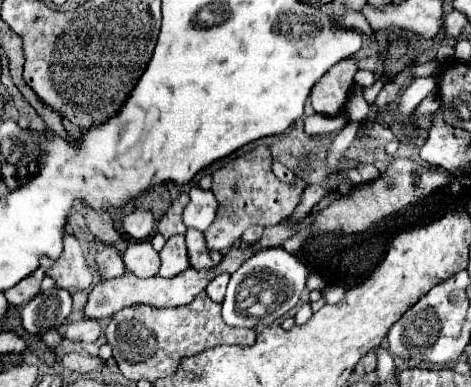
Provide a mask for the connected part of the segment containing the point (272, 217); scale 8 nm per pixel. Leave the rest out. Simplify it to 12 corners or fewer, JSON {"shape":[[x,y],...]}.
{"shape":[[268,149],[212,173],[222,209],[206,247],[232,247],[250,225],[278,225],[296,209],[304,179],[272,173]]}

